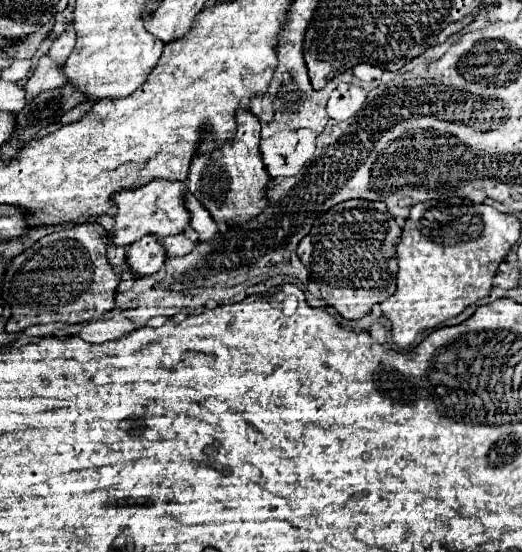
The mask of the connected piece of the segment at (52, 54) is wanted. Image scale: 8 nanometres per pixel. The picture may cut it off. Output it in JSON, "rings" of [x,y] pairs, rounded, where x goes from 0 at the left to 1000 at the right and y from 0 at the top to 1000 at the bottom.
{"rings":[[[134,45],[134,49],[103,74],[103,82],[100,82],[96,92],[92,92],[92,103],[96,103],[100,111],[107,111],[111,118],[119,118],[119,114],[130,107],[142,78],[146,78],[146,63],[142,63],[142,49]]]}

